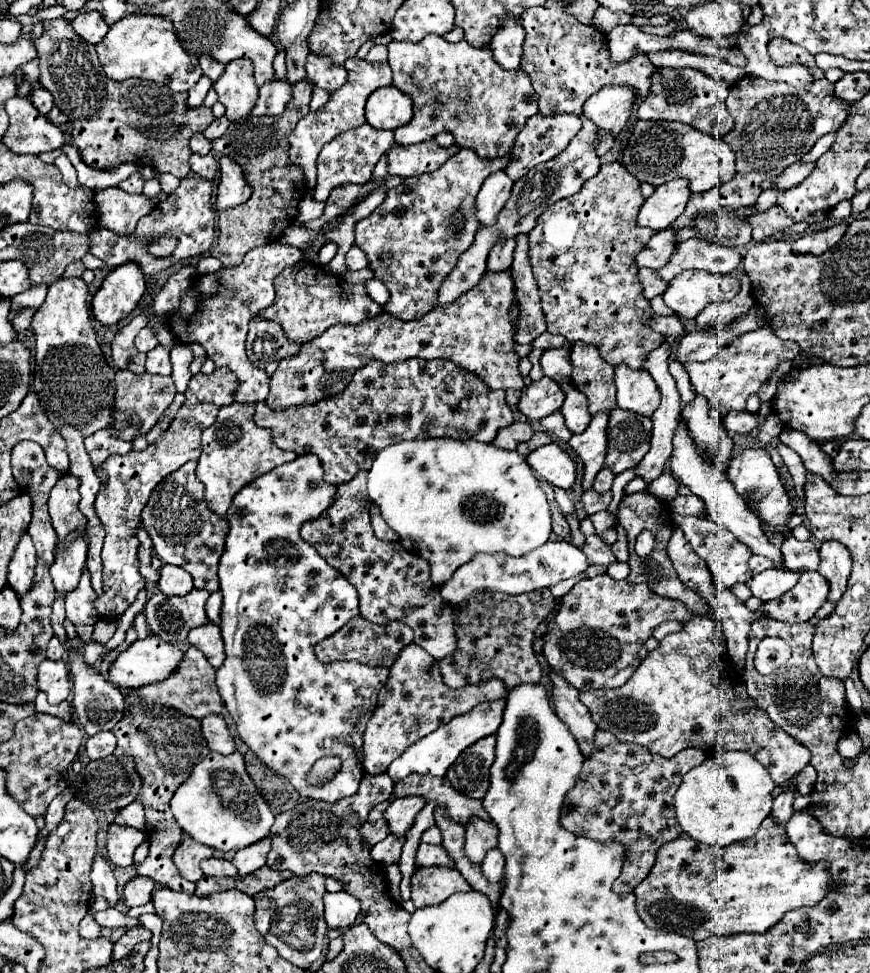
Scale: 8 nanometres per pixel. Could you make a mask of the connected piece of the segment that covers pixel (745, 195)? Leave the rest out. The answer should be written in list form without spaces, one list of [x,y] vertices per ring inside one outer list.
[[[775,38],[771,40],[770,52],[773,60],[779,64],[803,64],[805,68],[809,68],[813,76],[811,84],[807,88],[793,88],[785,82],[767,82],[745,75],[741,82],[731,88],[727,108],[735,120],[735,126],[723,140],[737,154],[737,174],[731,182],[719,184],[709,192],[691,194],[685,212],[671,228],[689,226],[695,214],[721,212],[721,208],[731,212],[755,204],[761,194],[763,182],[775,180],[787,166],[805,156],[813,148],[817,138],[839,130],[839,126],[847,120],[851,104],[835,98],[833,84],[825,78],[823,70],[817,68],[813,56],[807,54],[807,50],[787,42],[785,38]]]

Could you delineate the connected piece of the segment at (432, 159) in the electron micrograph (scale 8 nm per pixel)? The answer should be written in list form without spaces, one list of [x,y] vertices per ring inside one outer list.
[[[427,140],[421,144],[411,146],[393,146],[389,154],[389,174],[395,176],[419,176],[425,172],[433,172],[443,162],[447,162],[451,156],[455,156],[461,150],[461,146],[449,146],[443,148],[435,140]]]

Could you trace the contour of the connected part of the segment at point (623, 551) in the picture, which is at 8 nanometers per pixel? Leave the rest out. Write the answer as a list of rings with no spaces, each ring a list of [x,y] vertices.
[[[615,520],[615,530],[617,530],[617,534],[619,534],[619,540],[611,546],[611,550],[613,550],[613,554],[615,554],[615,558],[617,558],[619,562],[627,562],[627,534],[625,534],[625,530],[619,526],[617,520]]]

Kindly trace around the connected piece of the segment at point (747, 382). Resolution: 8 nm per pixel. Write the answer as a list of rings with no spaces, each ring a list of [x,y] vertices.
[[[763,326],[755,332],[741,334],[739,338],[735,338],[735,342],[727,342],[727,346],[719,348],[719,354],[715,354],[715,358],[707,362],[685,362],[683,368],[687,370],[695,392],[707,398],[711,418],[723,422],[723,414],[727,414],[727,410],[735,412],[745,410],[747,398],[755,394],[759,386],[767,382],[767,378],[771,378],[771,370],[775,370],[779,362],[795,360],[797,354],[799,346],[795,346],[795,342],[781,340],[779,336],[773,334],[771,328]]]

